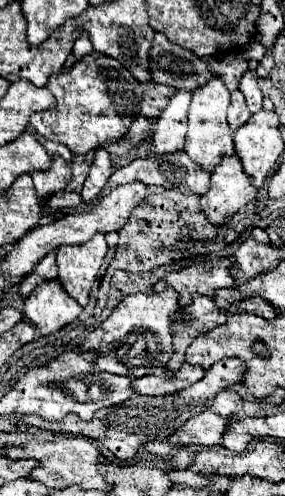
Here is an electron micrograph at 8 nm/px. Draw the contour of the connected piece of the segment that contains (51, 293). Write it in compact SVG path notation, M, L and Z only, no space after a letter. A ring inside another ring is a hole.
M51 280L51 284L41 284L31 300L23 300L23 314L33 326L39 328L41 336L59 332L61 328L71 324L81 314L81 310L83 308L71 302L67 292L63 292L59 280Z

